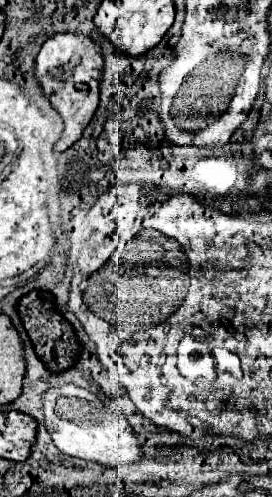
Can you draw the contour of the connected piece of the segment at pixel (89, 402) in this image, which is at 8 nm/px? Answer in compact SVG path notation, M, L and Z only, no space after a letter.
M63 384L61 388L49 388L43 392L43 414L45 428L53 438L53 444L59 452L83 460L93 460L103 466L123 468L139 460L141 452L137 448L137 440L131 434L131 426L123 416L107 412L103 402L89 390L79 388L75 384Z

